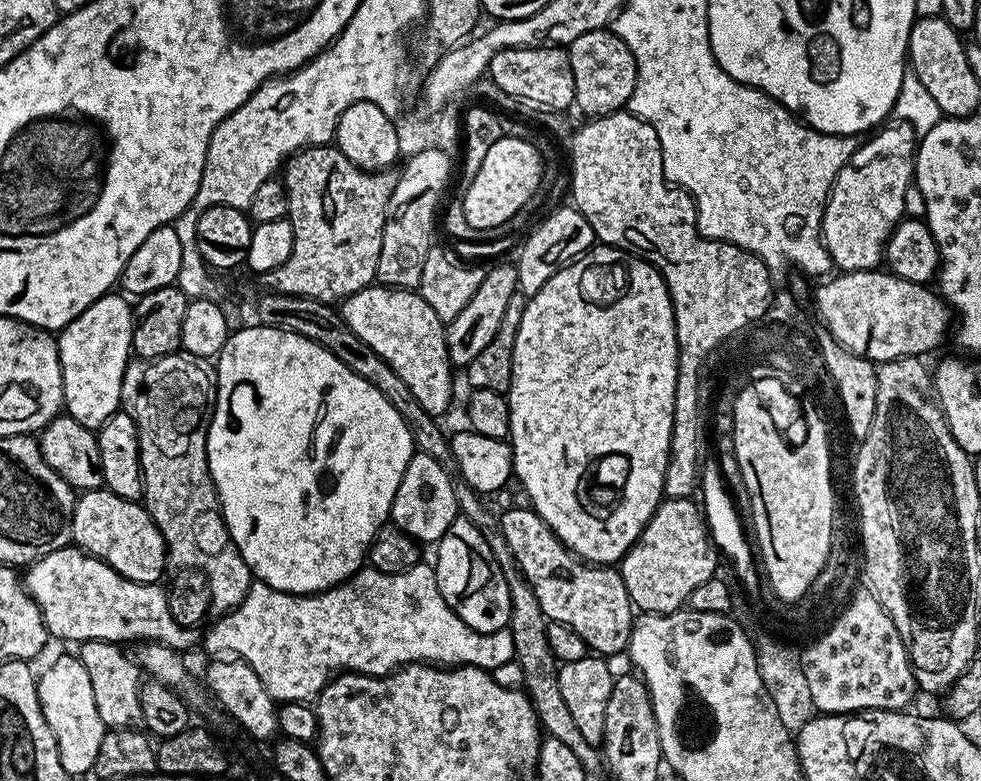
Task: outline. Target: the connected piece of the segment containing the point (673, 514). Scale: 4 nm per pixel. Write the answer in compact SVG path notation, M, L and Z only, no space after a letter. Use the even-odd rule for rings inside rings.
M665 498L654 510L635 546L620 559L618 571L622 582L626 582L633 605L641 613L664 616L668 612L681 611L690 594L694 594L702 582L717 575L716 556L718 549L709 535L701 505L692 498Z

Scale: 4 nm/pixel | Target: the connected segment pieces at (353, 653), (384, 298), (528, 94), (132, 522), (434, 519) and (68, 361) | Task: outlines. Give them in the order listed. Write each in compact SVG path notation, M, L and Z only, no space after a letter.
M427 562L415 564L412 568L407 568L394 574L386 574L377 568L365 566L360 571L355 572L349 580L344 580L332 588L327 588L325 592L314 592L306 596L296 596L293 592L274 590L260 580L253 579L252 585L246 590L246 598L242 598L239 606L231 608L229 612L224 613L213 624L216 625L209 632L206 632L203 637L202 648L204 644L206 651L216 652L212 654L231 654L235 659L246 661L250 666L250 670L254 670L254 674L258 674L258 679L262 681L262 686L266 686L266 690L271 694L272 699L286 704L290 702L302 704L315 701L320 691L328 685L328 681L332 679L333 675L343 671L364 672L367 676L387 676L388 673L394 672L397 668L406 664L467 666L469 668L497 670L496 668L502 667L503 664L509 663L511 665L516 658L514 638L507 628L500 628L497 632L479 632L470 626L466 626L466 622L462 622L462 618L458 618L458 614L454 614L454 610L450 610L446 598L442 598L440 593L435 567L431 563L427 564Z
M369 286L339 301L338 311L346 326L378 354L406 382L414 398L431 416L440 418L452 404L452 371L454 365L448 357L445 321L434 314L419 294L406 288Z
M560 46L534 48L508 48L493 55L487 69L492 84L506 94L514 94L521 101L540 104L544 110L572 108L574 104L574 70L570 70L570 58Z
M101 486L81 491L72 511L71 543L90 556L106 562L127 580L139 584L154 584L165 575L168 547L156 523L150 518L143 503L124 500Z
M416 452L409 455L408 465L402 474L402 482L398 482L398 494L394 494L391 523L402 529L412 540L424 546L427 544L432 546L444 537L446 530L456 519L458 519L458 509L456 506L456 484L453 477L448 476L446 470L442 470L442 466L438 466L438 462L434 462L434 458L430 458L430 454Z
M116 295L103 296L86 306L78 318L59 329L56 342L62 366L63 411L73 416L82 426L93 430L100 429L106 418L121 411L122 382L127 373L124 371L128 368L128 356L133 355L134 308L123 295Z

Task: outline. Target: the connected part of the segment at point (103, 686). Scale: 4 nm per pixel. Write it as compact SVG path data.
M85 640L79 645L78 659L86 666L86 674L90 674L90 687L94 689L94 702L98 702L98 718L102 718L105 729L135 728L139 729L144 723L142 706L138 702L138 694L142 683L142 669L131 655L123 651L121 645L111 644L105 640Z

